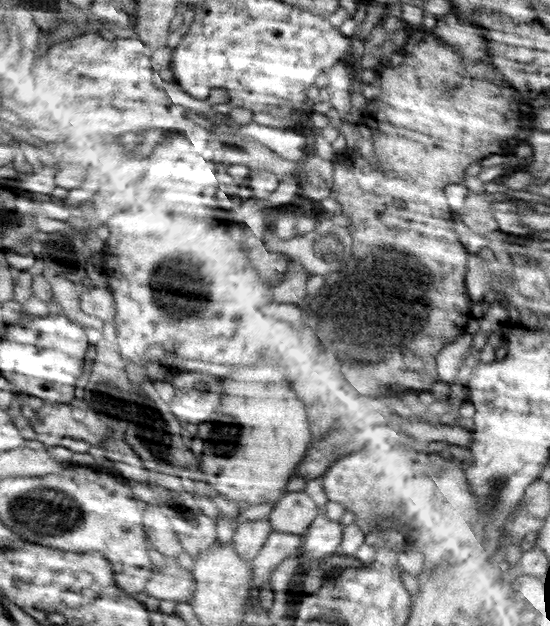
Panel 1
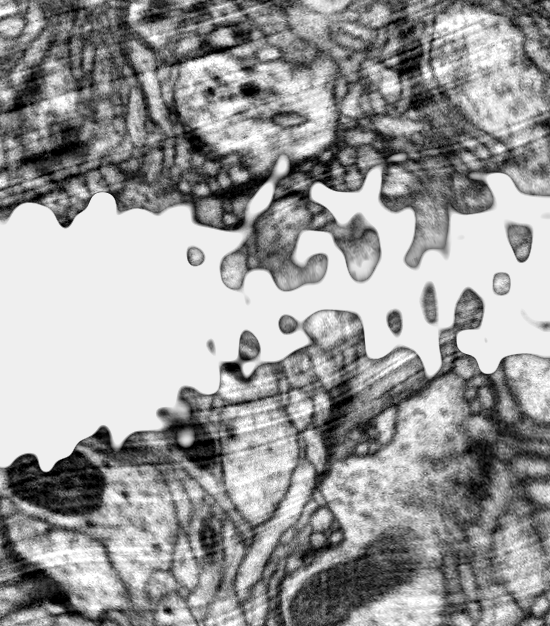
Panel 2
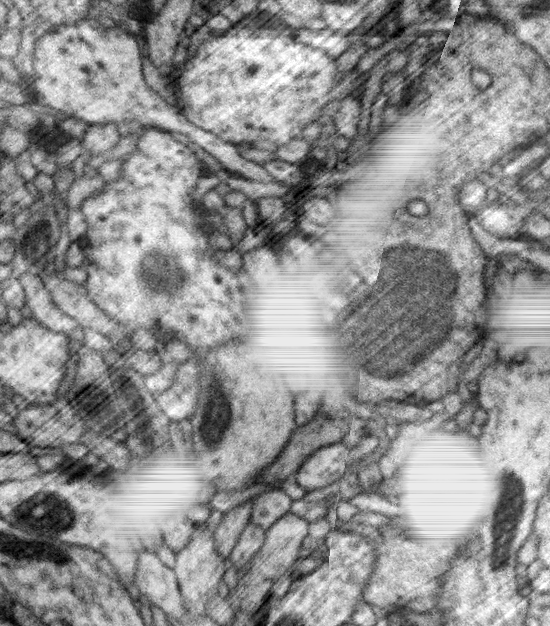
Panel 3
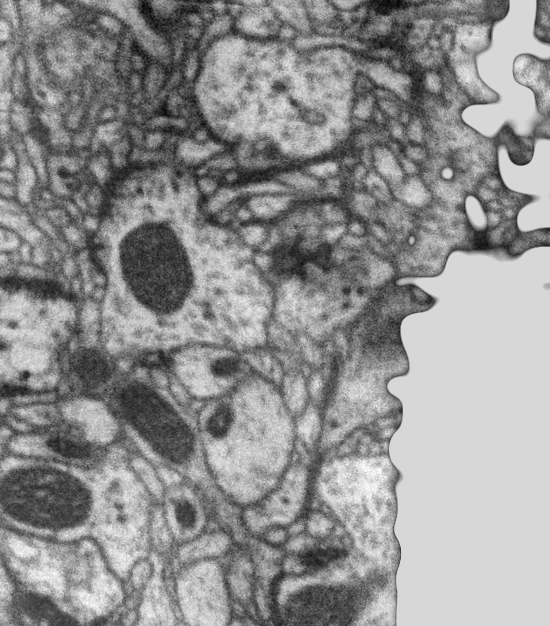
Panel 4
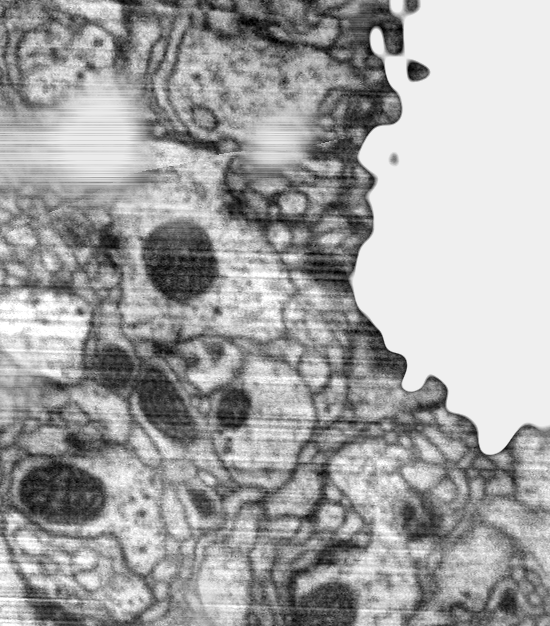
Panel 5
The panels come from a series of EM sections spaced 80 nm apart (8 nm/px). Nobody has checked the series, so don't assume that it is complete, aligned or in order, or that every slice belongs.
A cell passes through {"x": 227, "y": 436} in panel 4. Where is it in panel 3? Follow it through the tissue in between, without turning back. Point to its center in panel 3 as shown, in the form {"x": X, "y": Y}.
{"x": 244, "y": 423}

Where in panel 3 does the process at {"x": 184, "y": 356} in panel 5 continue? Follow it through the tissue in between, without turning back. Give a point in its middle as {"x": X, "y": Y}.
{"x": 180, "y": 401}

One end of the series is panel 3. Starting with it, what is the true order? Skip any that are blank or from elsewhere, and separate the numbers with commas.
3, 1, 5, 4, 2

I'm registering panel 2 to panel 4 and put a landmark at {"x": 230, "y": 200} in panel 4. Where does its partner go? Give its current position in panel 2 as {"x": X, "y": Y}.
{"x": 225, "y": 205}

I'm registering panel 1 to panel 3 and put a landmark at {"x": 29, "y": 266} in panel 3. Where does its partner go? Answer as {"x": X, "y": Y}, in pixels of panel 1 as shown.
{"x": 56, "y": 269}

